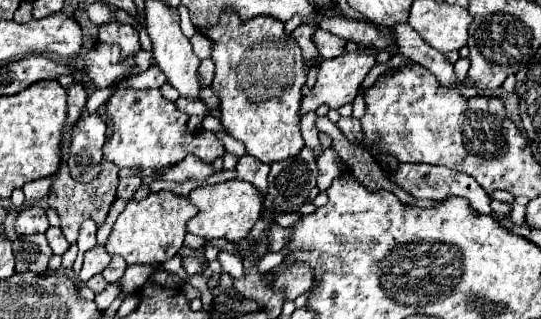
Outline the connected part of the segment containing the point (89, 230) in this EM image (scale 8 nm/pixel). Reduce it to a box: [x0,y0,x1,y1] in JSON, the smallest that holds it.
[72,218,98,272]

